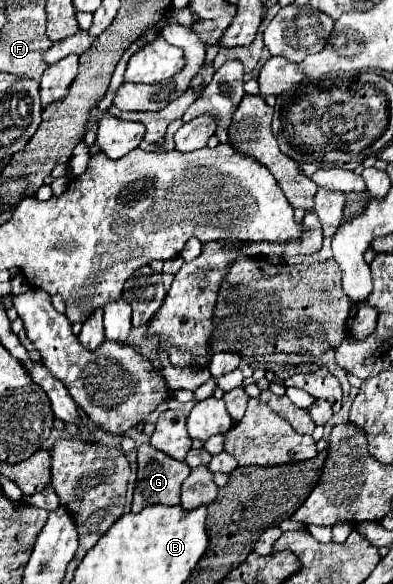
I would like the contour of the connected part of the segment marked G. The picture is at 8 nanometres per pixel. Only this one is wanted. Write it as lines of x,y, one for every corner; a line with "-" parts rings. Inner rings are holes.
142,443
138,447
138,481
134,489
132,513
140,513
148,505
180,505
180,487
182,481
190,475
190,467
184,461
176,461
166,453
154,449
150,443

